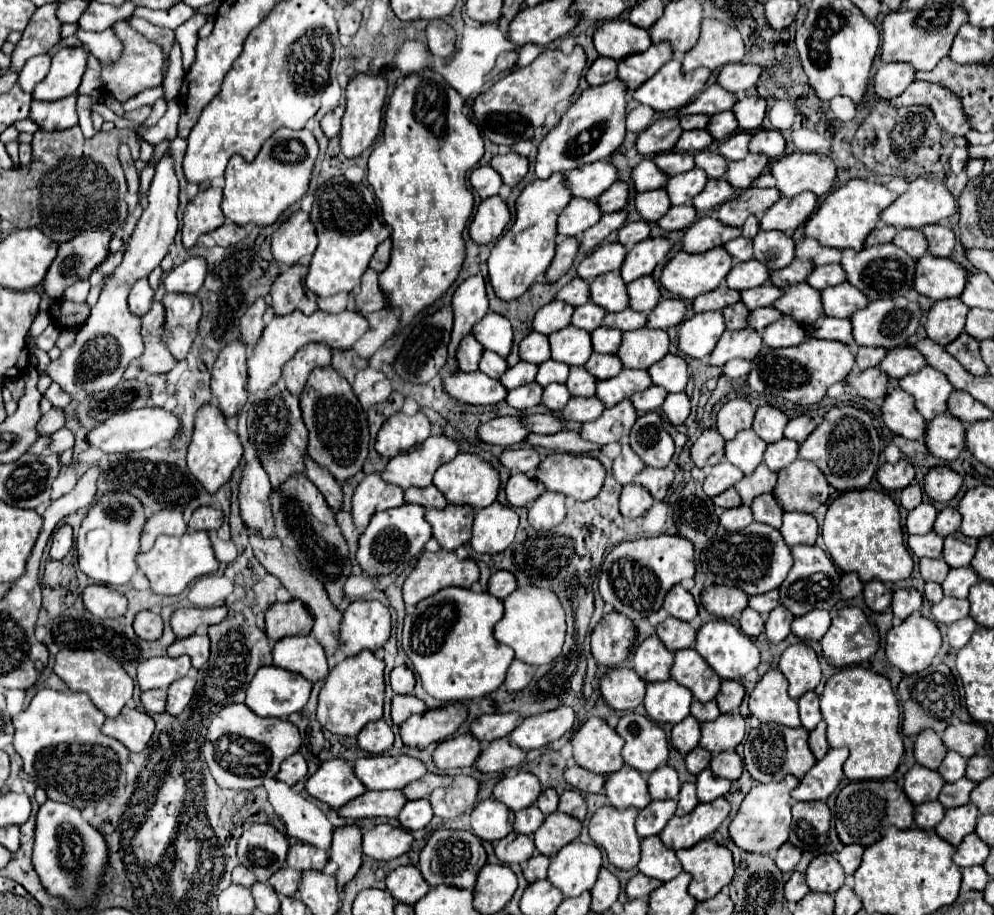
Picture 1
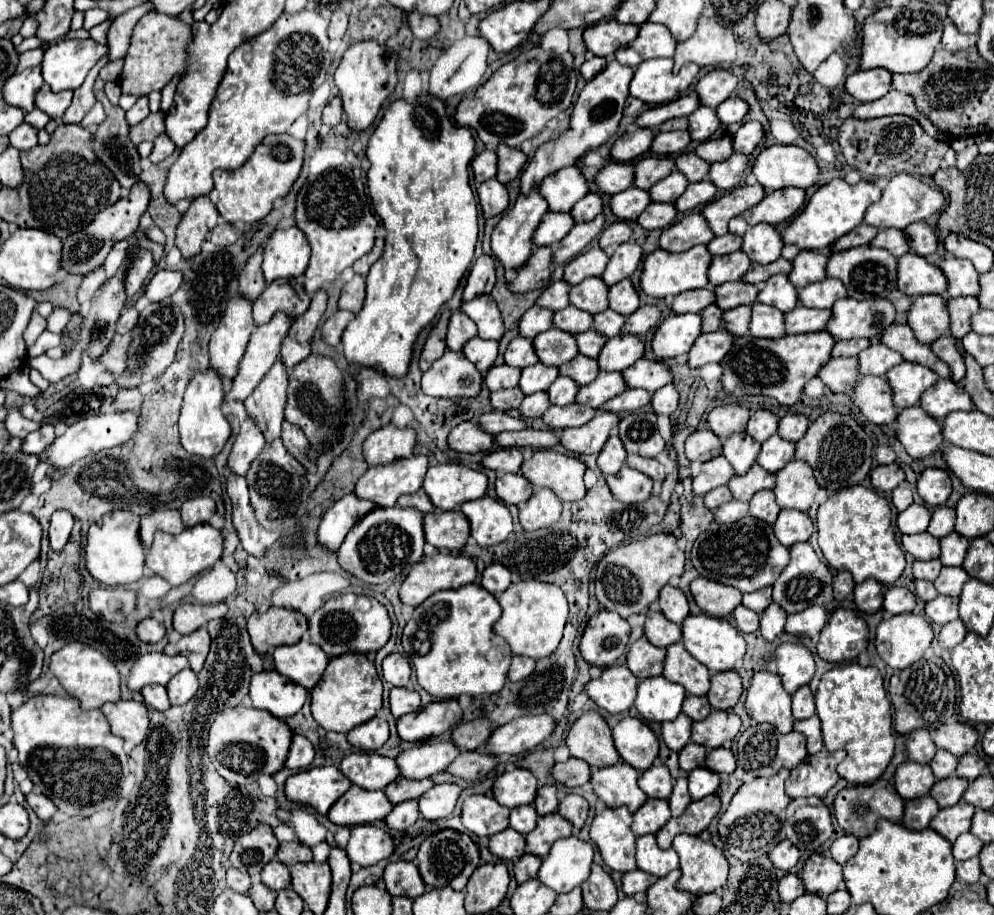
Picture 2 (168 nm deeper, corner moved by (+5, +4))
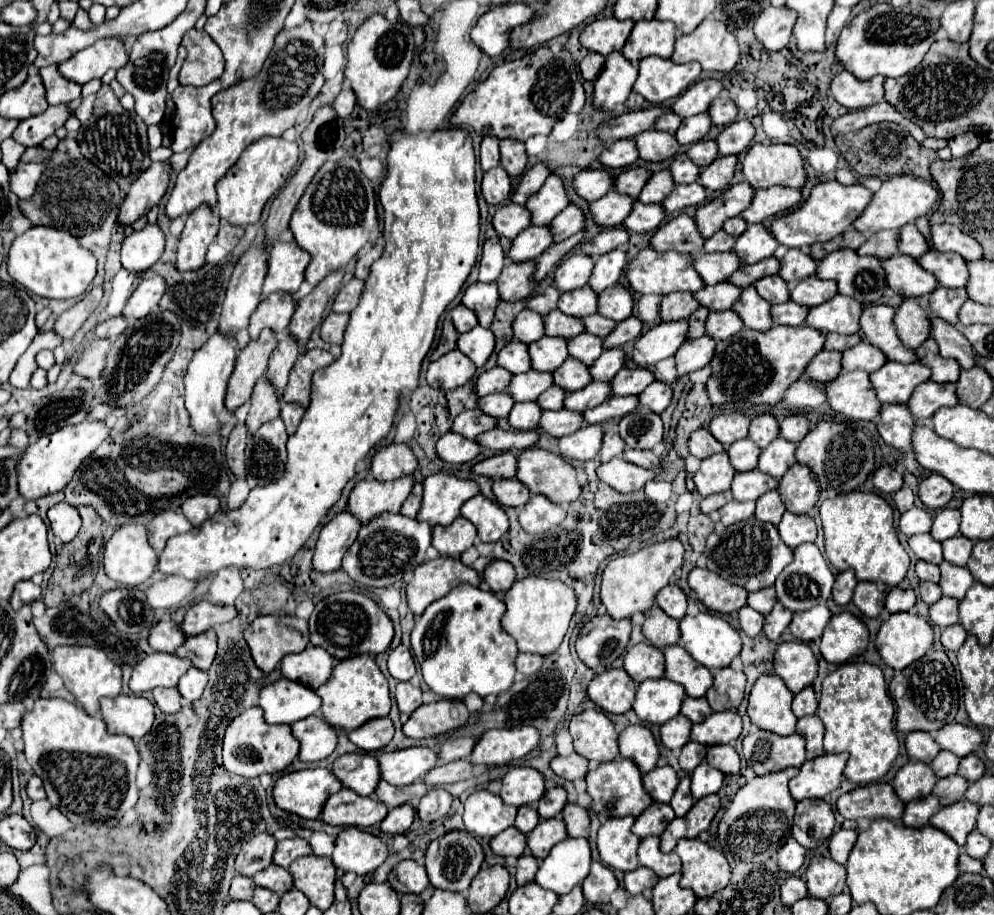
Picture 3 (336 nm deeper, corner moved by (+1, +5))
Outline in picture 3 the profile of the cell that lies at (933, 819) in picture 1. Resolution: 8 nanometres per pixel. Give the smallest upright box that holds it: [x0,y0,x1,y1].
[903,794,941,828]

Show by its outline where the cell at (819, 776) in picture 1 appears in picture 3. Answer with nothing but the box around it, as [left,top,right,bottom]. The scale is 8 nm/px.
[789,754,845,802]

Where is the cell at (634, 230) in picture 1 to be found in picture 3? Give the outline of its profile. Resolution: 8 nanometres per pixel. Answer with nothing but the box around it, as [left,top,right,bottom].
[581,228,629,258]

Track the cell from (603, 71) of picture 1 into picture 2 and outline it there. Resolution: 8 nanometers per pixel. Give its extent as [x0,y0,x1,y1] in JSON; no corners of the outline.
[581,55,607,79]

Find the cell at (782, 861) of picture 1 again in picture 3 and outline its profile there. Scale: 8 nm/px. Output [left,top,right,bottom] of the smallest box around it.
[779,836,807,874]

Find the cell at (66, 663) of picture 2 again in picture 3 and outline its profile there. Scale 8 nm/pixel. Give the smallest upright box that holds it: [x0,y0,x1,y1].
[53,646,121,716]

